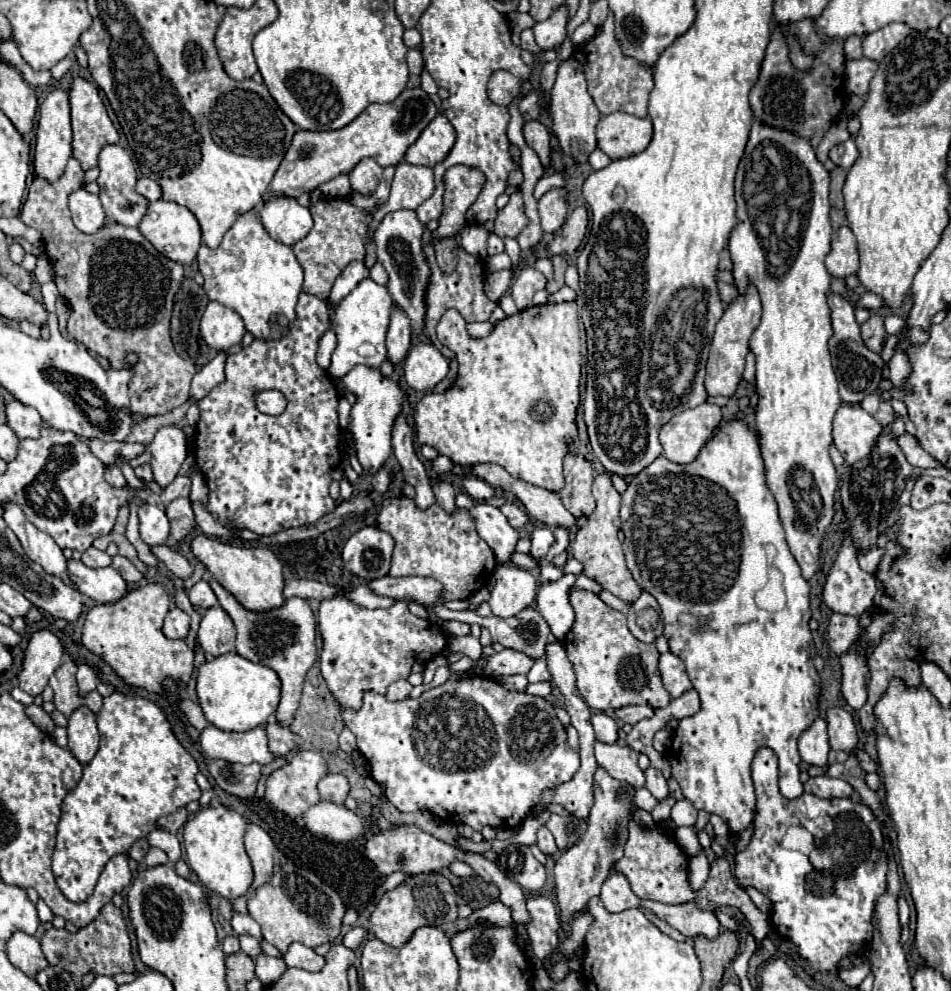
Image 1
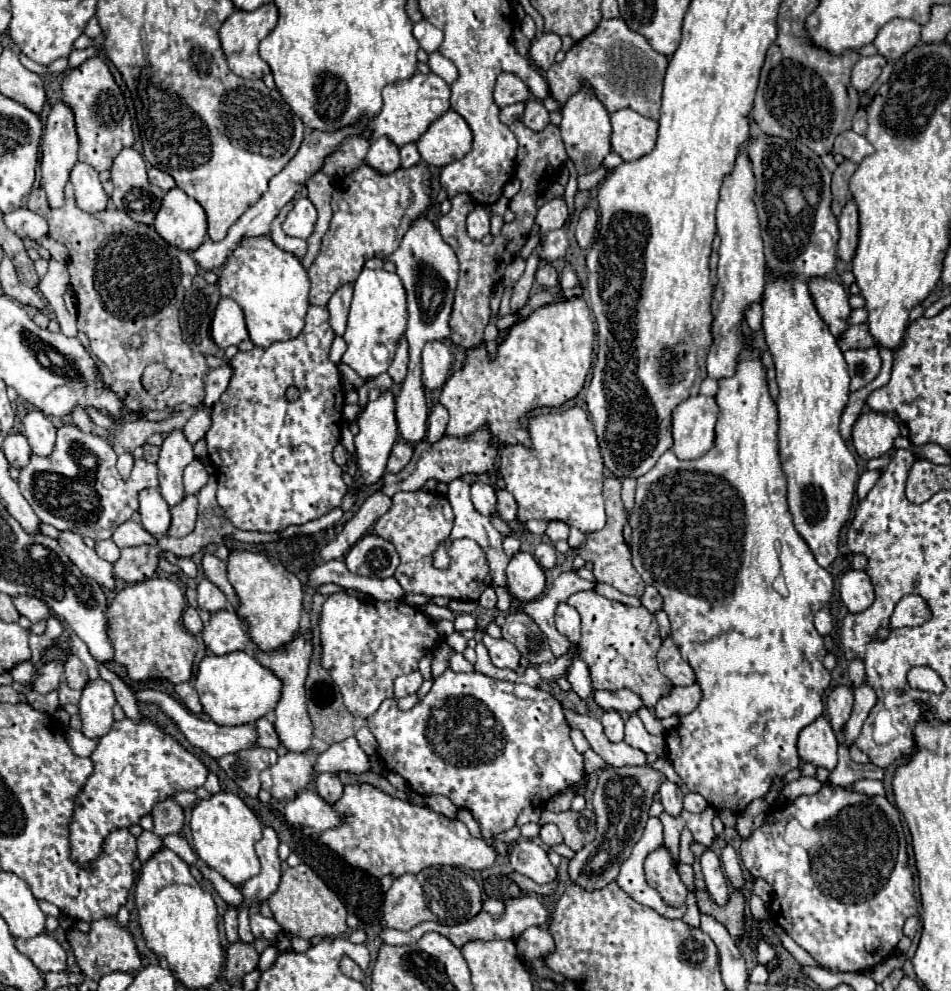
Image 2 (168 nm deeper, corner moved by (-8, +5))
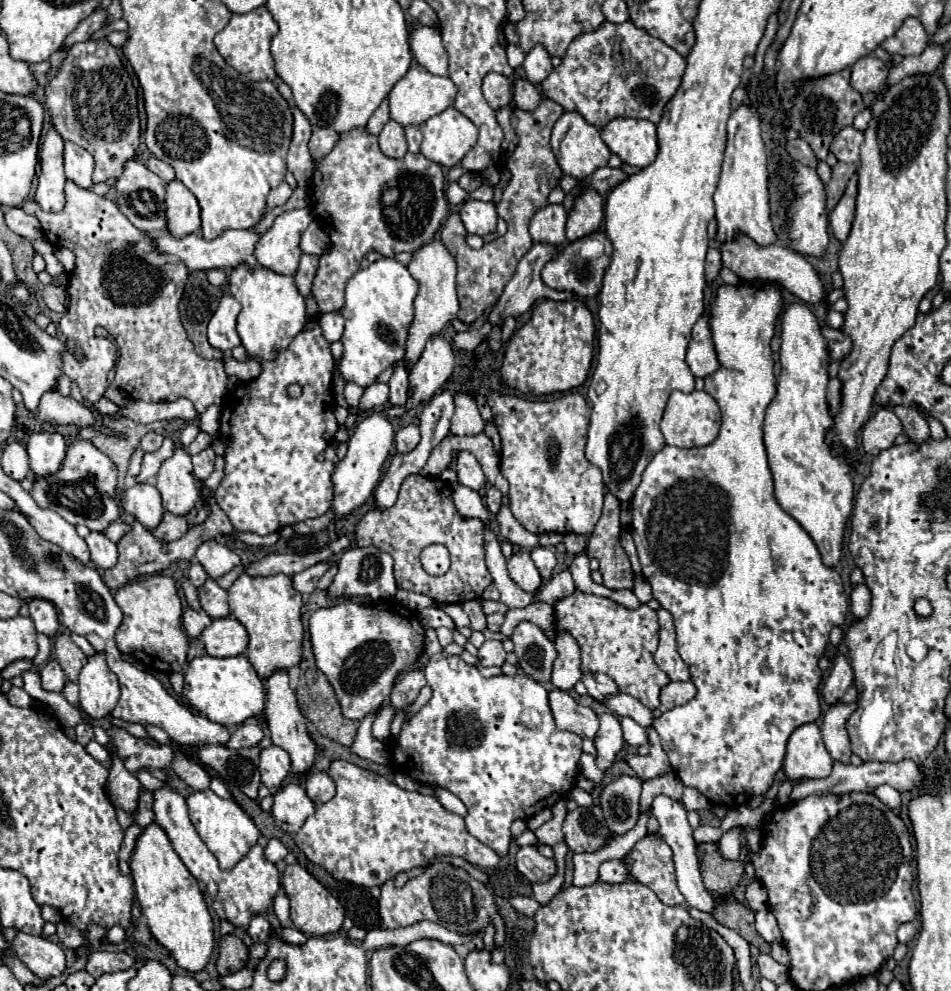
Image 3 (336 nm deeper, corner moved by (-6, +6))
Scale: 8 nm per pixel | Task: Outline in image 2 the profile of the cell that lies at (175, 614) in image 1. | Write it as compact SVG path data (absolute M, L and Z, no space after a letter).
M192 606L184 610L182 622L184 622L184 628L186 628L190 634L198 634L198 632L202 630L202 620L200 620L200 616L198 616L198 610L192 608Z

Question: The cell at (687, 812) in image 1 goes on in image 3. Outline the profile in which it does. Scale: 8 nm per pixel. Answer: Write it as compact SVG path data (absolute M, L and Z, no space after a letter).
M684 787L684 797L682 803L686 805L688 811L700 811L700 809L710 809L710 801L694 787Z

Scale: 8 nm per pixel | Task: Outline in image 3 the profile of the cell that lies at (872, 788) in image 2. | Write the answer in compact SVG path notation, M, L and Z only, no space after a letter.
M880 785L876 791L874 791L890 809L900 809L902 803L900 803L900 791L892 789L890 785Z

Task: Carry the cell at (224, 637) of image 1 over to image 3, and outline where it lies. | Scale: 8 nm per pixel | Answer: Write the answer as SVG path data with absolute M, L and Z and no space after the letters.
M236 617L214 619L200 635L206 653L212 657L244 655L248 647L248 633Z

